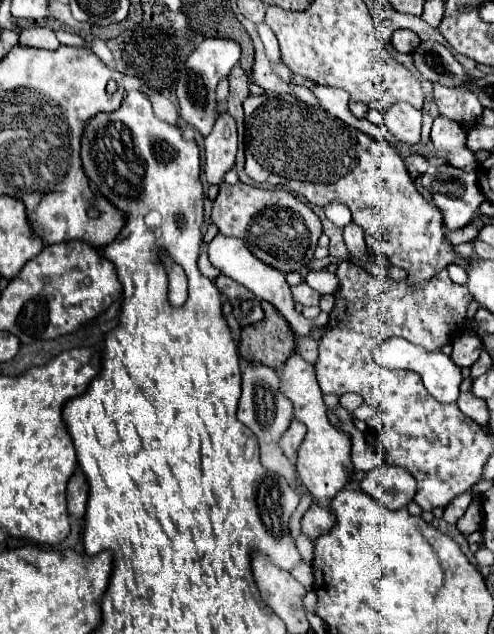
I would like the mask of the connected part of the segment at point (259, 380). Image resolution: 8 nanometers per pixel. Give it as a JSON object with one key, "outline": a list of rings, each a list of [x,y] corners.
{"outline":[[[246,361],[242,367],[242,397],[238,401],[238,421],[242,421],[258,439],[260,445],[260,461],[268,471],[278,473],[288,479],[292,487],[296,479],[296,469],[290,463],[290,459],[280,451],[278,441],[282,433],[288,429],[288,423],[292,421],[292,403],[282,395],[280,391],[280,379],[276,375],[276,369],[264,365],[264,363],[252,363]]]}

